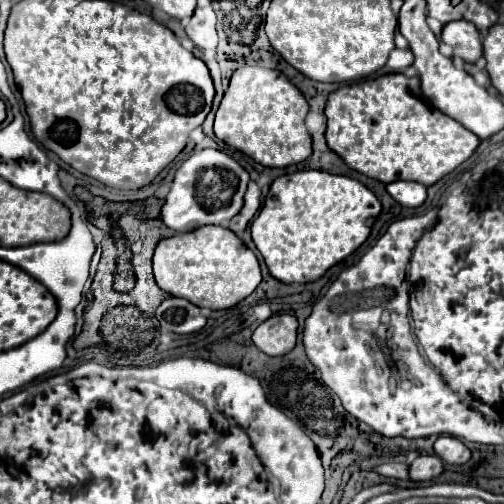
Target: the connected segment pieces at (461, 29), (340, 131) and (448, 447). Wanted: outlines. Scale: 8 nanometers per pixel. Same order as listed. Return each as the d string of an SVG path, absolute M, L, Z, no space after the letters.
M456 20L444 26L442 40L452 46L454 56L460 56L464 62L476 62L482 56L480 32L472 22Z
M384 74L362 82L362 86L342 86L328 96L324 114L328 118L325 138L330 150L352 170L384 184L402 178L432 186L468 160L480 144L476 134L422 98L418 76Z
M440 436L434 442L434 452L448 464L466 464L470 460L470 450L454 436Z

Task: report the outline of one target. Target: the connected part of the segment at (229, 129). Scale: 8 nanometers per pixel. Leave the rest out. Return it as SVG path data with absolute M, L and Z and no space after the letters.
M242 66L232 74L230 86L218 106L214 134L262 166L284 168L312 154L312 140L304 124L306 114L306 98L284 74L260 66Z

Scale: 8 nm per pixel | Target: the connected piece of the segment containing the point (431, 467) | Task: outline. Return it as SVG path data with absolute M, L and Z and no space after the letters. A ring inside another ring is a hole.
M418 456L410 464L410 478L416 482L424 482L440 476L442 470L444 470L444 462L438 456Z

